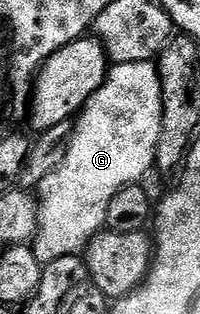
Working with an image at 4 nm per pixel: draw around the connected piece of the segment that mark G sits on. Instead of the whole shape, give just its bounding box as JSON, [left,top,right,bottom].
[33,63,163,264]

